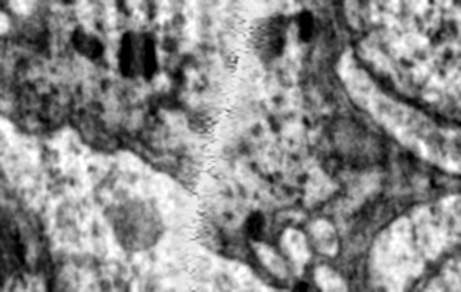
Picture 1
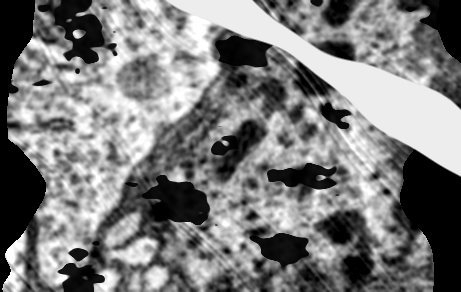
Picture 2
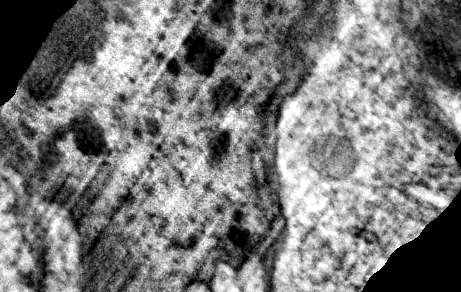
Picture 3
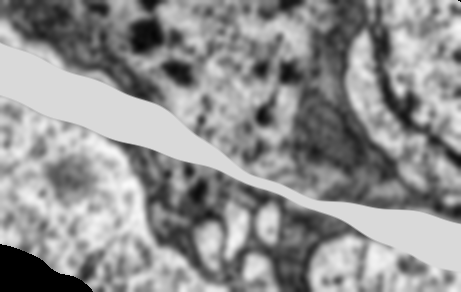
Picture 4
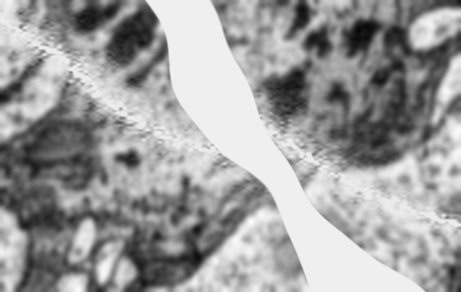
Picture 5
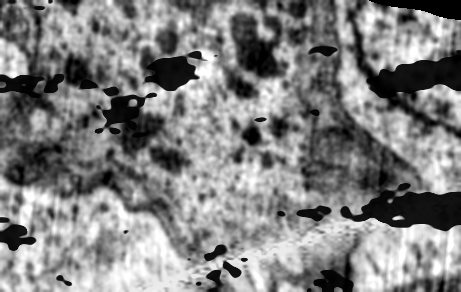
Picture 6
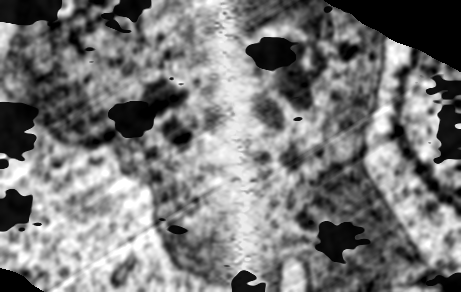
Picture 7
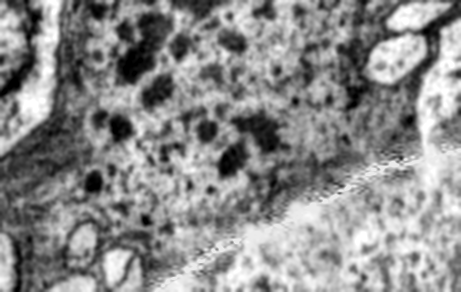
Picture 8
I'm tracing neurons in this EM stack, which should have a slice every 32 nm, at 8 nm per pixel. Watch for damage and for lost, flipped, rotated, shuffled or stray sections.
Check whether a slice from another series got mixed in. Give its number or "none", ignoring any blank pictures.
none

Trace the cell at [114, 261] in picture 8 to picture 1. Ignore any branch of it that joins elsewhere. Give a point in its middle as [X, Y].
[293, 244]

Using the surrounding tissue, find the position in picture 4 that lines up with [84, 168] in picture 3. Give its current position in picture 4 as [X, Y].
[309, 13]

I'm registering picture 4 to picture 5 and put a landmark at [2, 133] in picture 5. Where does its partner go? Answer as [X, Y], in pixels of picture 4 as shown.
[392, 143]

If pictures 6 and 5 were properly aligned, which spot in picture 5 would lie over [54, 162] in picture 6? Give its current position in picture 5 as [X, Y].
[350, 144]

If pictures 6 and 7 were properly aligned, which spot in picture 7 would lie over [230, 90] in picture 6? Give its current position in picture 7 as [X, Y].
[254, 109]

